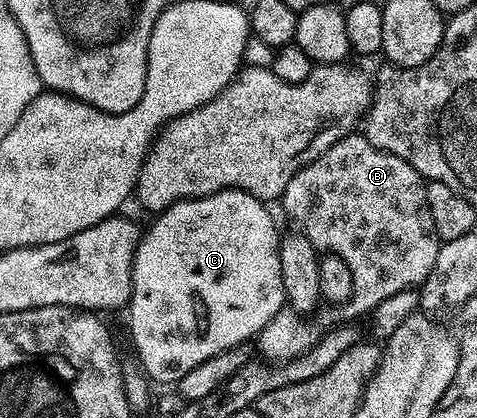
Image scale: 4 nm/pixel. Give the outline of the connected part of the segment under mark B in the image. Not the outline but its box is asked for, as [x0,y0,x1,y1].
[280,134,442,314]

